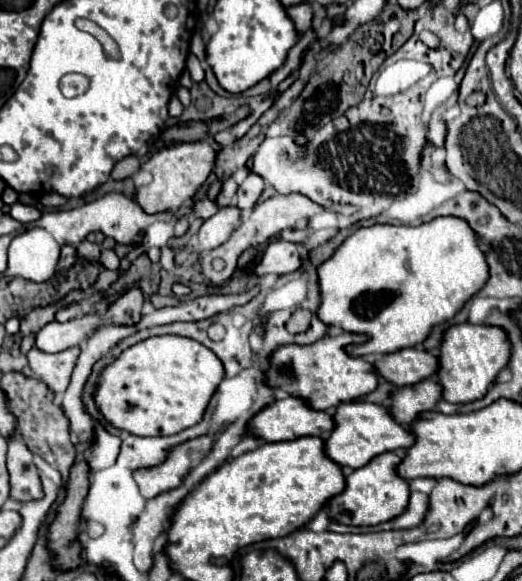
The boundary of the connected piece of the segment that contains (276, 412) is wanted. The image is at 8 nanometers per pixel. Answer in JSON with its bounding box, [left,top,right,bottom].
[250,396,334,442]

